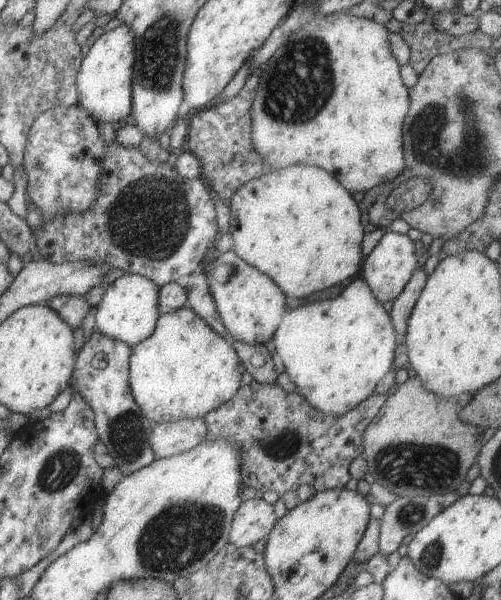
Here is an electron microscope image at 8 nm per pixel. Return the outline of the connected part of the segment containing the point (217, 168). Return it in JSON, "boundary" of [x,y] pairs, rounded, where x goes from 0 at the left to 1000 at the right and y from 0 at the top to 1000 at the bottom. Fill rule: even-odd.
{"boundary":[[[521,110],[493,128],[483,148],[457,167],[433,167],[403,183],[381,187],[375,210],[375,233],[367,238],[403,275],[403,290],[417,303],[417,317],[425,317],[449,340],[491,303],[523,292],[523,267],[505,250],[497,227],[501,205],[497,197],[499,173],[507,163],[511,137]]]}

